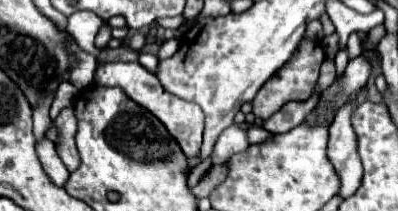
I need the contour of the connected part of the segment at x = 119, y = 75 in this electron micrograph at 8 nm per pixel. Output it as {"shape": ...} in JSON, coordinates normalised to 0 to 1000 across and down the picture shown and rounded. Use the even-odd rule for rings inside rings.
{"shape":[[[274,294],[254,303],[239,332],[239,379],[254,408],[299,408],[314,427],[314,445],[339,474],[349,502],[369,512],[384,550],[394,550],[410,597],[425,616],[425,635],[445,664],[465,739],[495,739],[505,701],[505,654],[510,654],[510,531],[495,493],[455,474],[435,445],[425,445],[405,389],[394,379],[389,351],[364,332],[349,294]]]}

